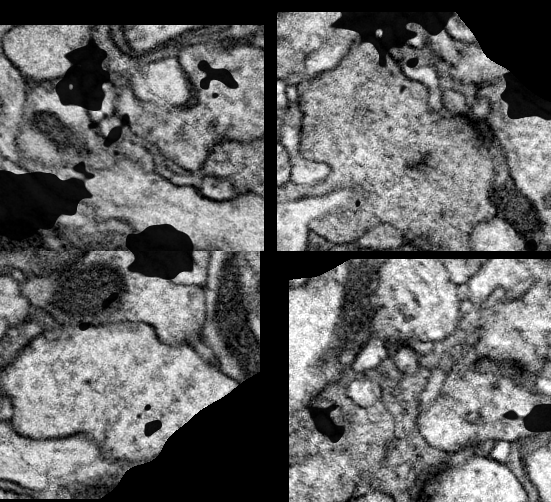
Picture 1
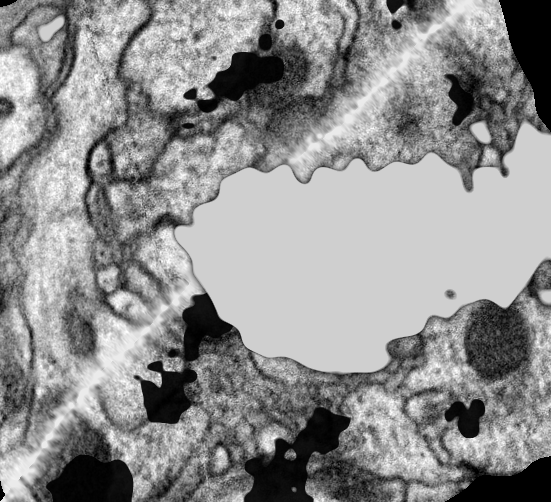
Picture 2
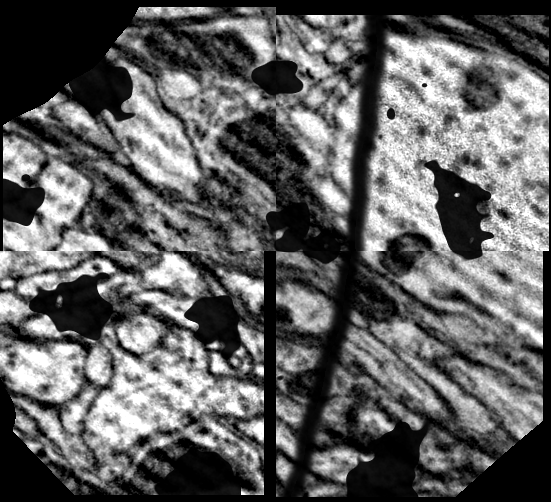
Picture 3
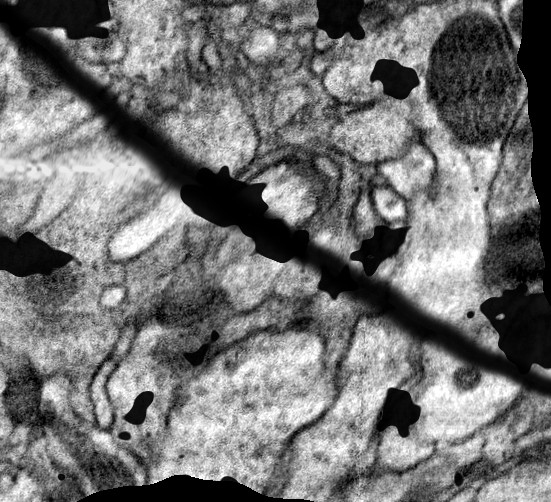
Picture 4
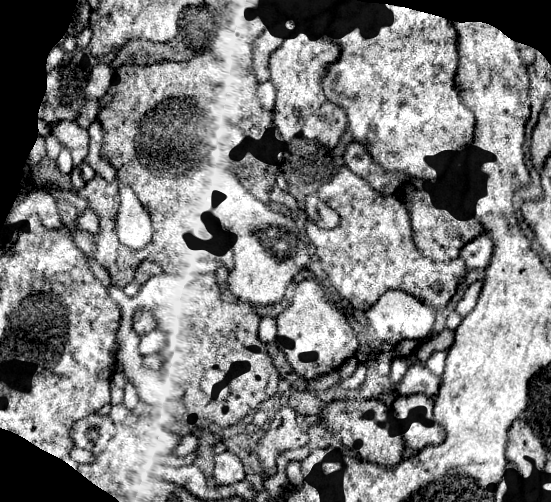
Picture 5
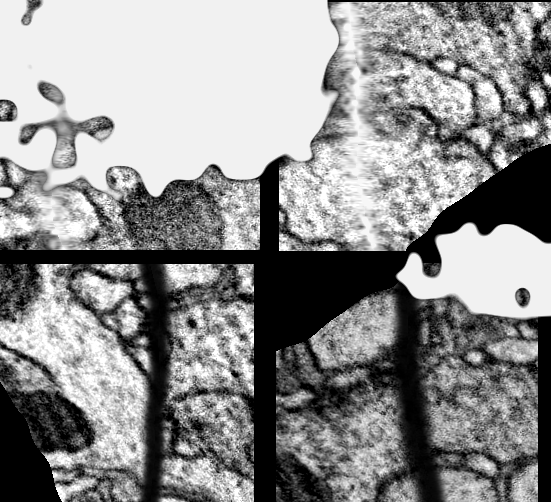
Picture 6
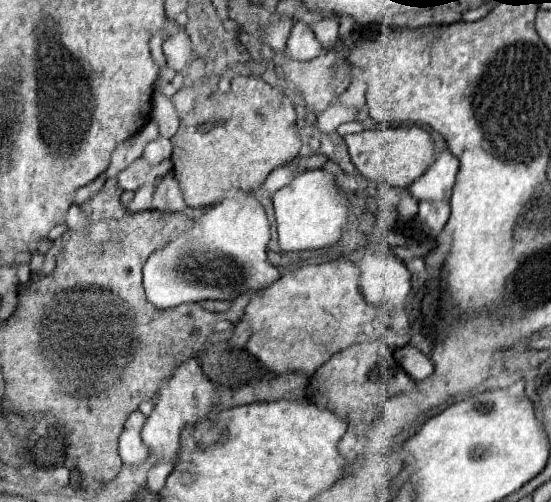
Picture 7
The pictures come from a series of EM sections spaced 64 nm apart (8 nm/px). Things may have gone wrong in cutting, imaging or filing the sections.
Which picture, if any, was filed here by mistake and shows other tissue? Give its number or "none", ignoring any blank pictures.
3

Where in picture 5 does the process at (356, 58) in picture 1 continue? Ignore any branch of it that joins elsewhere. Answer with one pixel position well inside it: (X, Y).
(166, 125)

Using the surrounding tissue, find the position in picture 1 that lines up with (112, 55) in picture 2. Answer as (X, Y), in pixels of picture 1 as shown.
(34, 449)

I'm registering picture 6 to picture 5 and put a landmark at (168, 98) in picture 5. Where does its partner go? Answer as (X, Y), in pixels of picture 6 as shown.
(212, 240)

